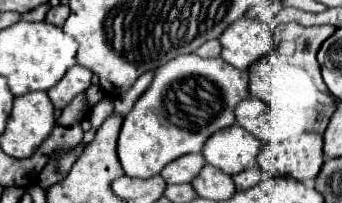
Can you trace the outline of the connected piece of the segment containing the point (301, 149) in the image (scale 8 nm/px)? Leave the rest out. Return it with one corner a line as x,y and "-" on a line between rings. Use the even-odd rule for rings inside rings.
305,133
297,139
265,145
259,153
259,167
271,177
293,177
301,183
311,183
325,161
323,137

